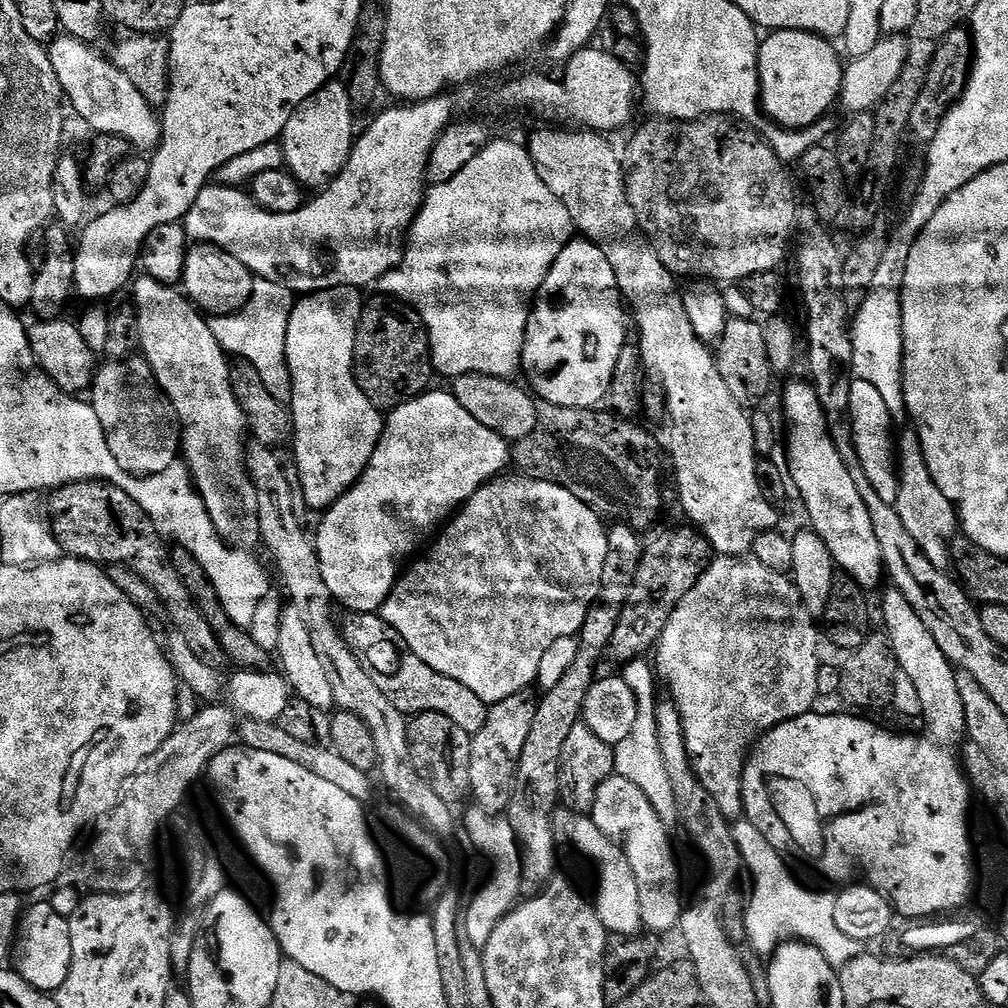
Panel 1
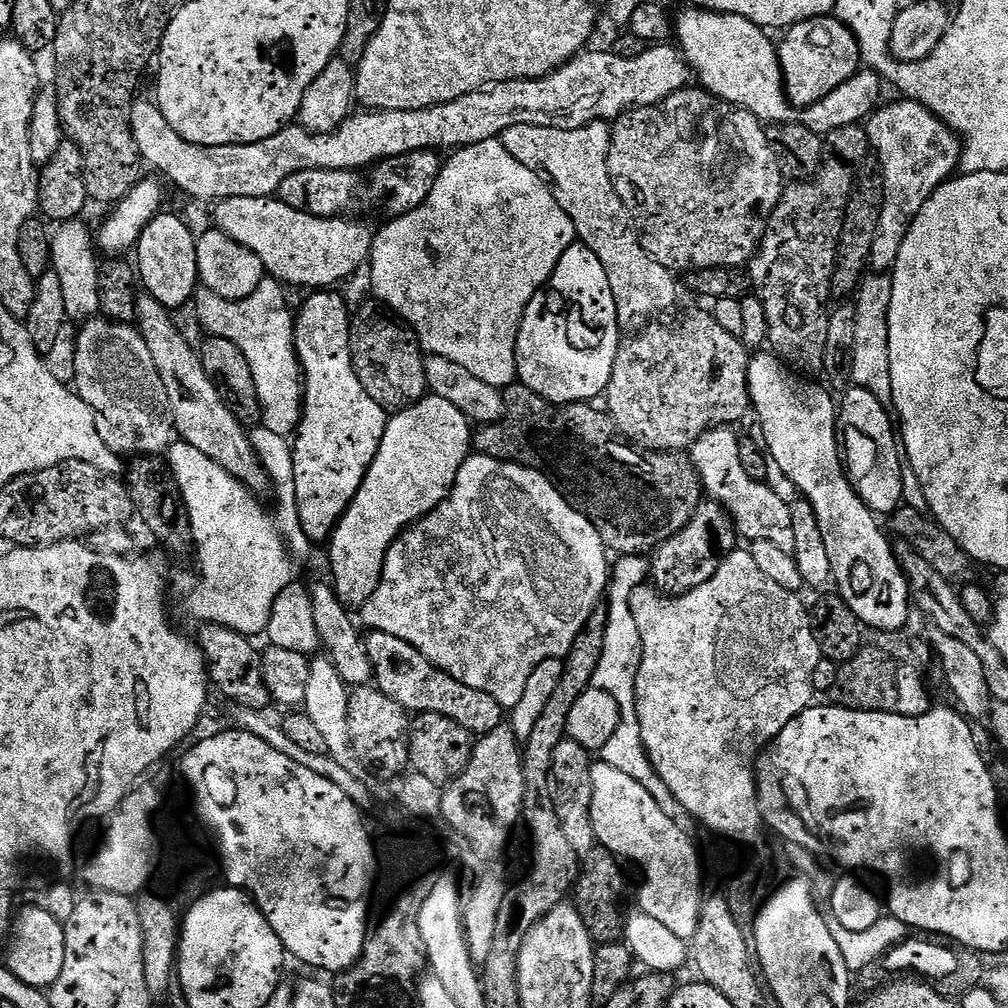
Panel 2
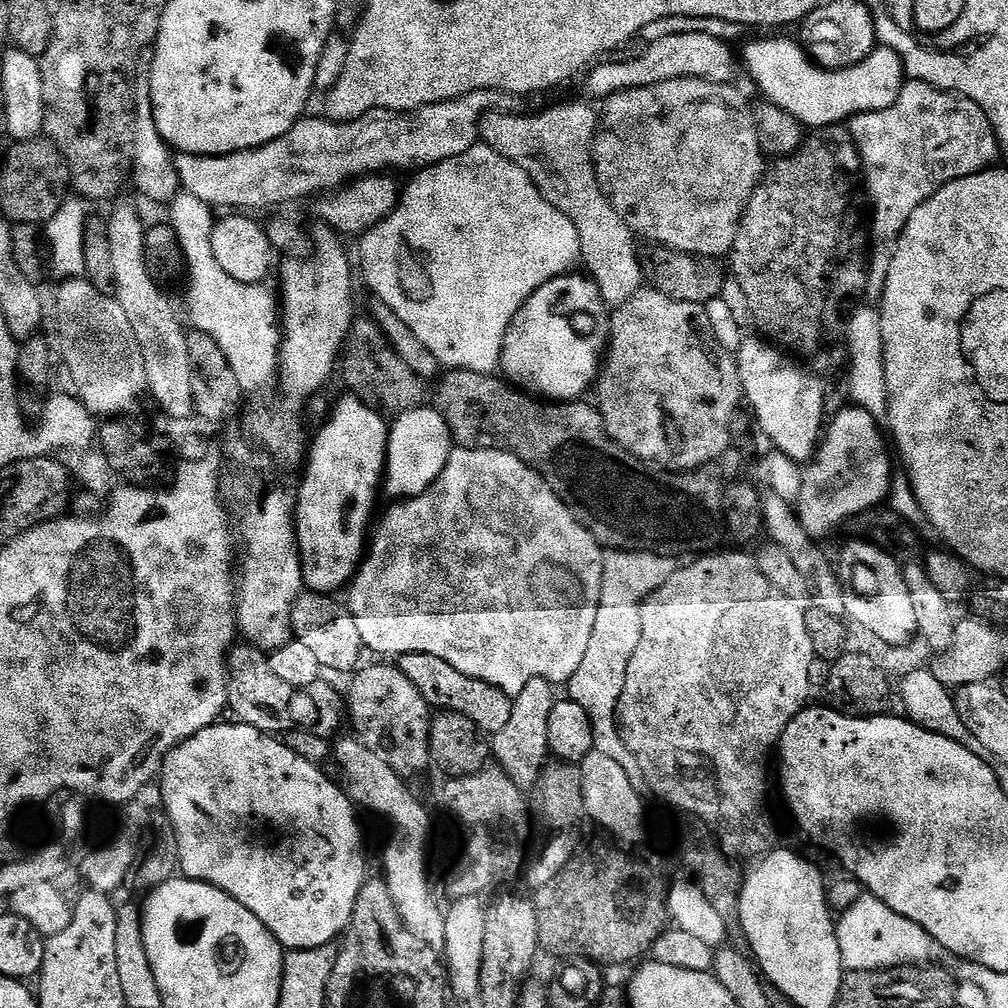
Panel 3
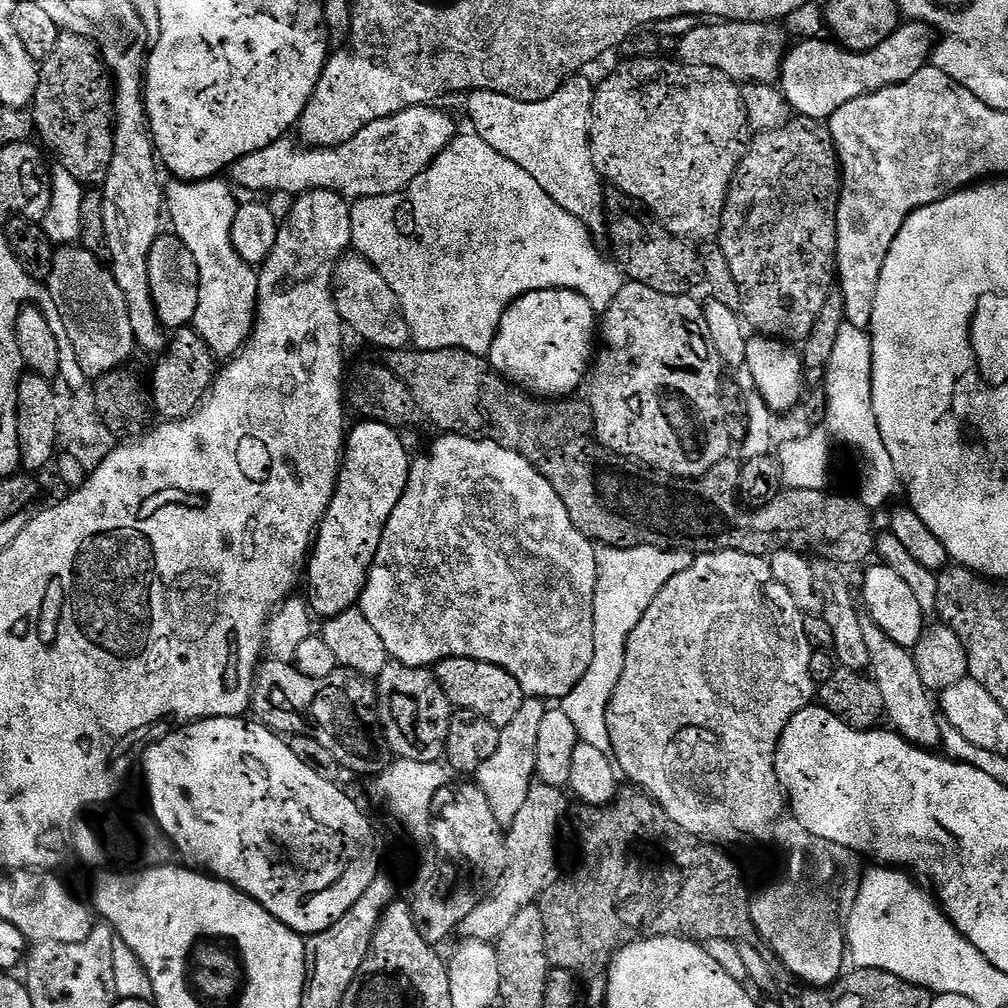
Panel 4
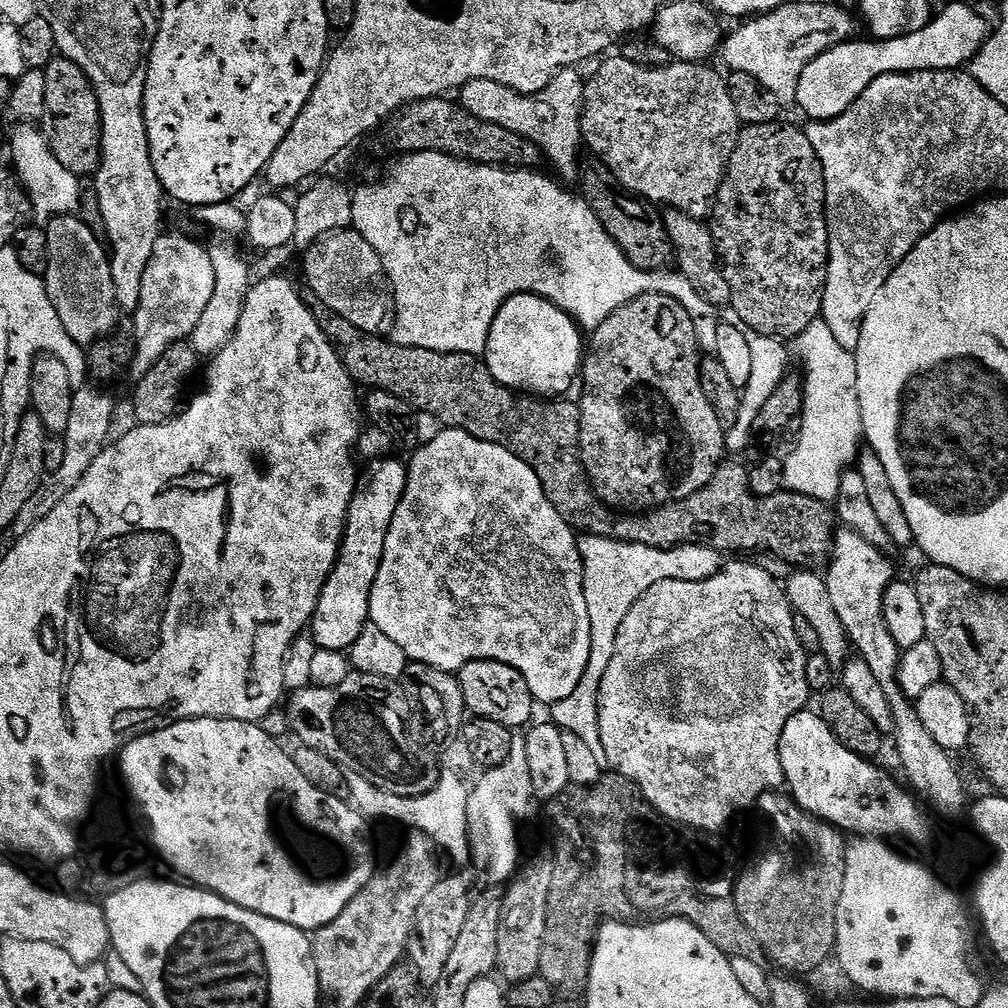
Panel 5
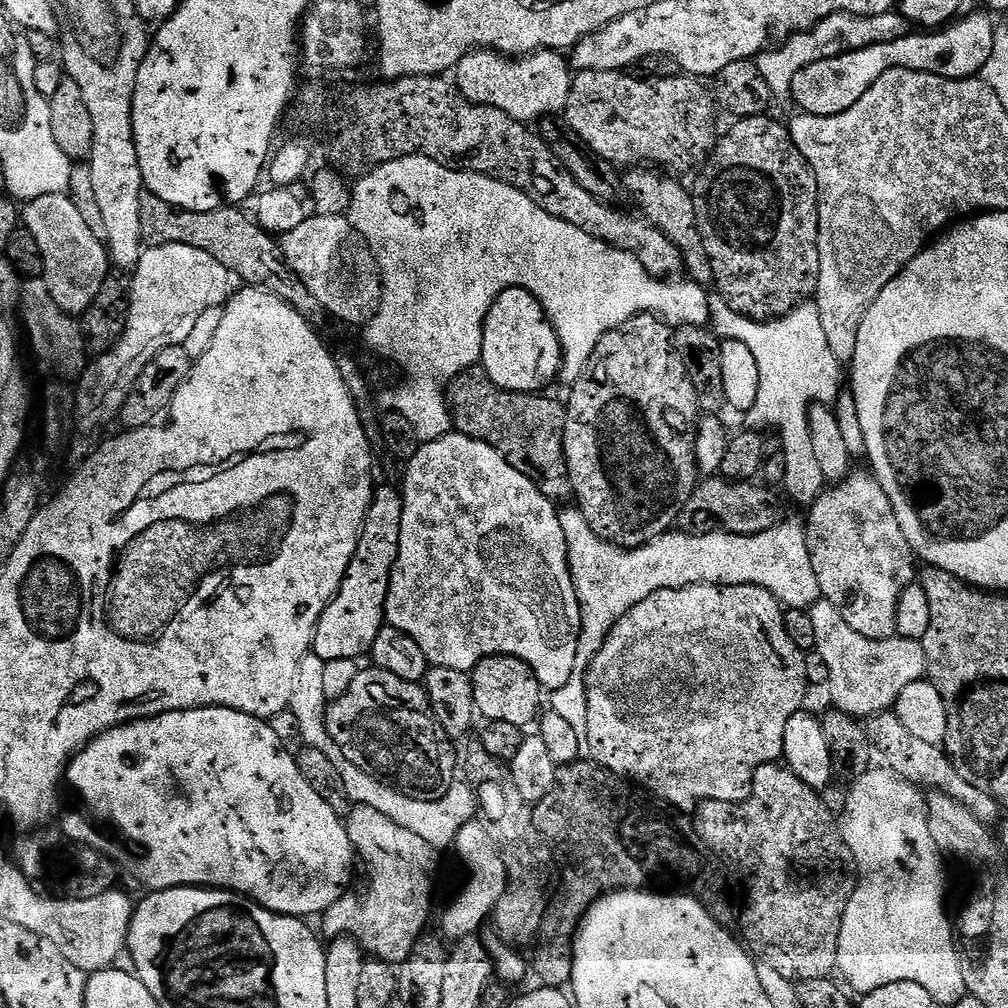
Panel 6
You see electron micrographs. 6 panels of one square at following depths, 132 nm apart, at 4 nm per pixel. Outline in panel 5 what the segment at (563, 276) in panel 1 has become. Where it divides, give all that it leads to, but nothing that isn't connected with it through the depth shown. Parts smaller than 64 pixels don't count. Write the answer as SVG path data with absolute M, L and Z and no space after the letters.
M519 292L498 310L482 359L494 379L517 394L564 398L572 383L577 383L582 368L586 344L583 339L580 341L580 335L580 325L558 306L530 292Z

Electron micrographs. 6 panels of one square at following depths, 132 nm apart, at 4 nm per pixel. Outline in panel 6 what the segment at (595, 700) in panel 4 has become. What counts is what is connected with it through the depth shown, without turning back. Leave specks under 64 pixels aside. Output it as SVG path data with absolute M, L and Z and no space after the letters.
M564 506L559 509L559 513L562 534L566 534L568 565L580 599L582 632L574 674L570 674L570 682L566 682L562 690L551 693L550 708L574 729L574 734L582 738L588 735L588 682L585 669L602 650L614 625L631 608L638 606L638 602L650 598L650 594L663 588L685 588L691 584L753 584L774 594L774 598L785 609L811 610L822 599L803 523L784 522L757 536L739 536L725 532L689 534L683 530L673 530L665 532L652 544L625 550L598 538L598 534L590 530L579 507Z

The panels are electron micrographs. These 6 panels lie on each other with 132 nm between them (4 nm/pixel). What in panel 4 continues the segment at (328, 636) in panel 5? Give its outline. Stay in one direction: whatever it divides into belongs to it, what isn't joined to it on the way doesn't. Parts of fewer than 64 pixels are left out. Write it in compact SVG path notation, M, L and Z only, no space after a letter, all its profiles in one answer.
M373 420L351 425L344 441L344 458L334 498L316 529L306 565L306 603L317 617L337 616L357 607L368 581L368 569L378 554L382 534L394 506L408 485L410 455L395 428Z

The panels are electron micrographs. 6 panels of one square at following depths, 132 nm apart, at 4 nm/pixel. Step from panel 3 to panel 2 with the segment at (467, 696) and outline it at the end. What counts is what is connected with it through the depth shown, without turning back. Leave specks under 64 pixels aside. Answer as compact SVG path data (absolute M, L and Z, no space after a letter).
M369 631L367 635L363 637L362 643L372 663L375 687L386 694L386 698L398 702L398 706L402 706L405 712L442 714L473 734L490 732L502 724L500 704L494 702L494 698L488 694L482 694L480 690L474 690L450 674L438 670L422 653L414 650L414 646L402 642L402 638L374 631Z

